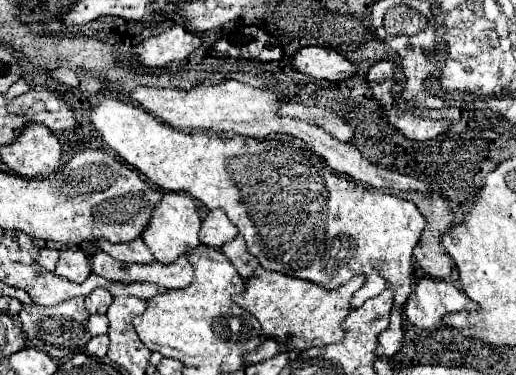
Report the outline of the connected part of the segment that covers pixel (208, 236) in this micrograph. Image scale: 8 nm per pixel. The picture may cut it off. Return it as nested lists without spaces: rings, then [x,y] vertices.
[[[214,209],[210,211],[200,227],[200,243],[220,249],[224,243],[232,241],[238,235],[236,225],[232,225],[228,221],[228,217],[224,217],[222,209]]]

